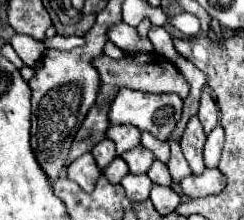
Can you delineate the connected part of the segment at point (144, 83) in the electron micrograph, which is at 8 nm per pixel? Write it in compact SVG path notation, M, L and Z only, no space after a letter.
M127 54L125 58L121 60L113 60L109 56L97 56L93 60L93 66L97 68L99 72L99 80L101 80L101 86L99 86L99 92L97 92L97 104L93 104L93 108L89 110L85 122L81 124L81 130L77 132L75 140L73 140L73 146L71 146L71 152L69 152L69 162L73 162L75 158L79 158L81 154L85 152L91 152L91 148L105 138L105 130L109 126L109 120L107 120L107 112L109 112L109 104L111 100L115 98L117 90L119 88L133 88L133 90L143 90L143 92L157 92L157 94L177 94L181 96L183 100L187 98L189 94L189 84L187 80L183 78L183 74L177 70L175 64L167 64L165 60L165 68L159 66L159 58L155 62L155 58L151 54Z

